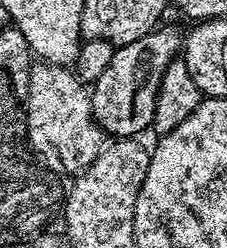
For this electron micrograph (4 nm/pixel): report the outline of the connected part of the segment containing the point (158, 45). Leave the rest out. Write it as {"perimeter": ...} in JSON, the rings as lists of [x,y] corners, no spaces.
{"perimeter":[[[156,27],[154,32],[137,38],[137,42],[120,44],[114,49],[112,61],[105,67],[105,72],[93,84],[91,93],[91,117],[99,123],[99,127],[111,138],[135,138],[138,132],[148,131],[153,122],[153,110],[155,100],[159,97],[159,78],[161,64],[155,59],[160,56],[163,62],[170,62],[180,55],[181,36],[178,36],[171,28]]]}

